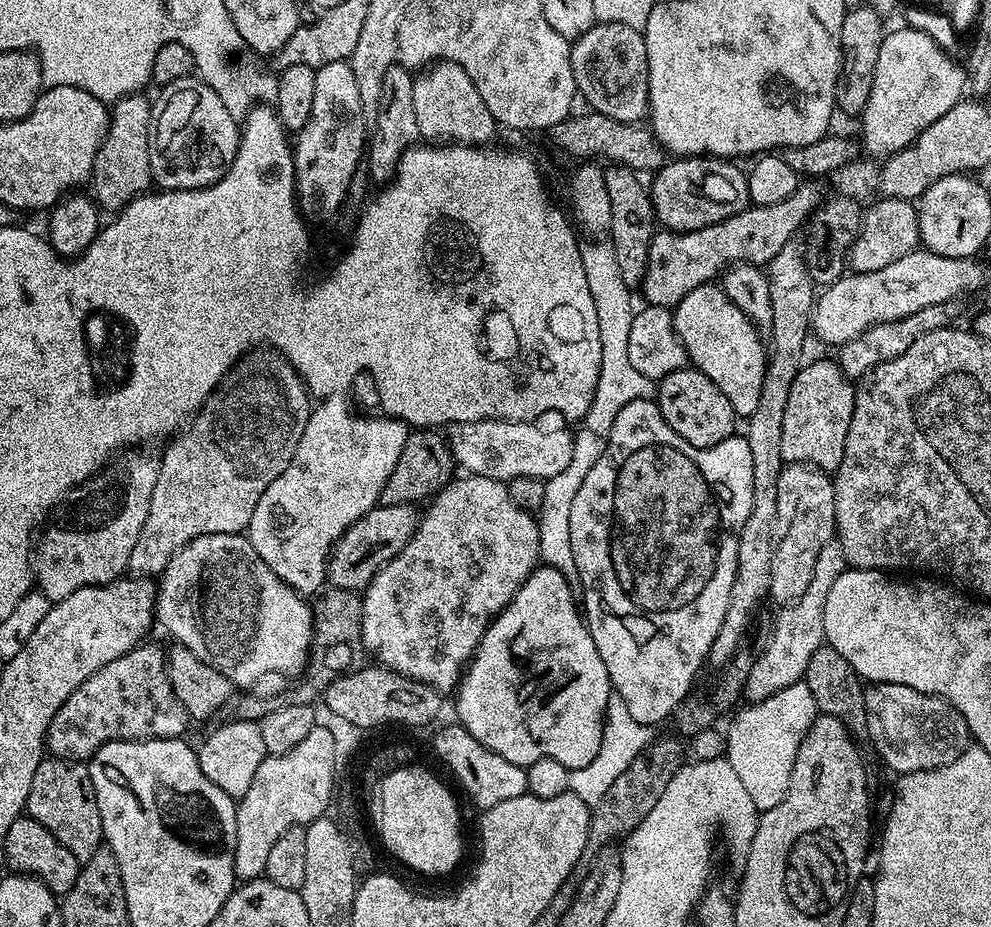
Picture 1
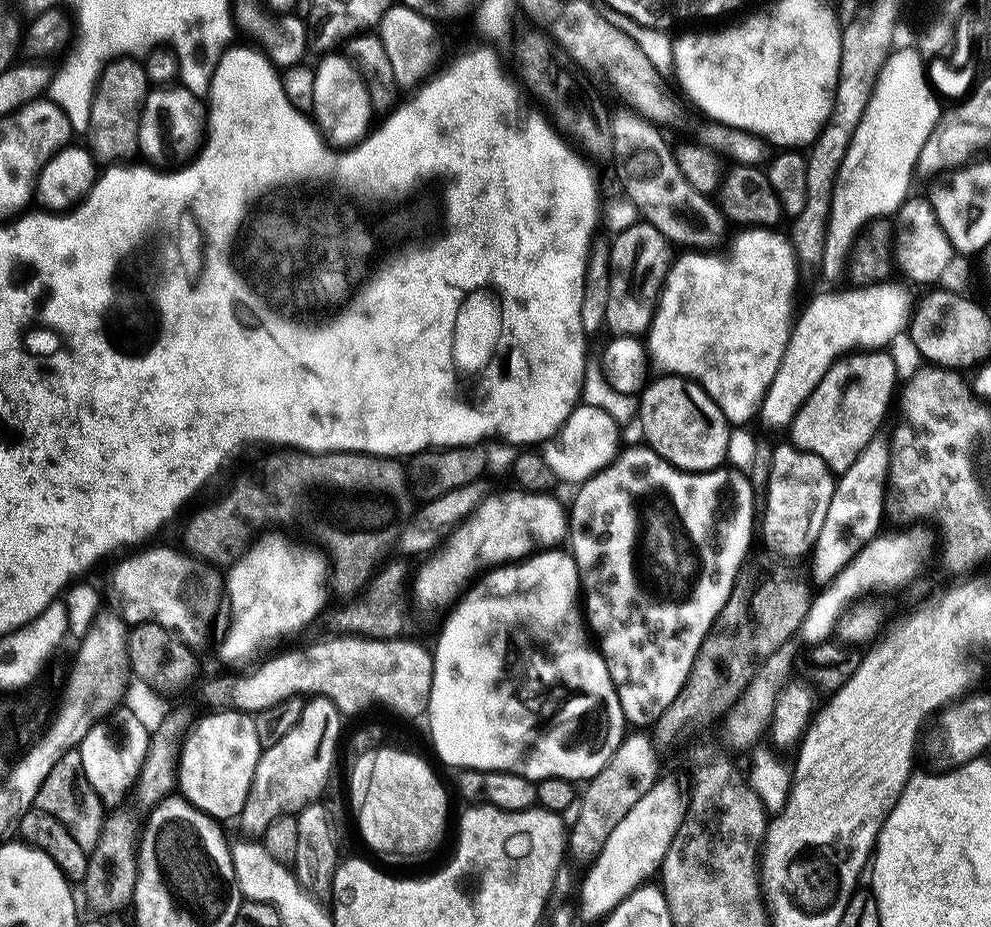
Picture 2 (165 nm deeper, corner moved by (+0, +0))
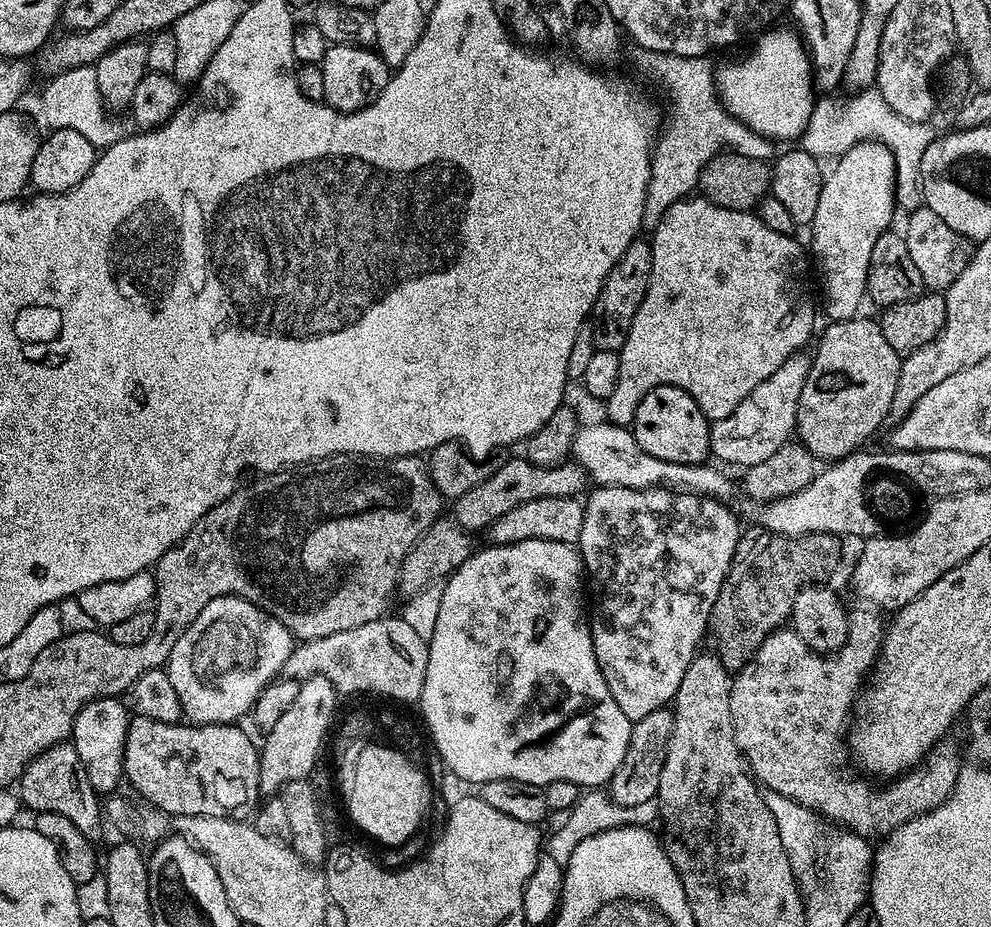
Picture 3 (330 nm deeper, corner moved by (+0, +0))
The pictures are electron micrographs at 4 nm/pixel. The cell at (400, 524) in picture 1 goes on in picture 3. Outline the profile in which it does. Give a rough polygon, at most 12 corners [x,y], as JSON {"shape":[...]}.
{"shape":[[504,460],[451,505],[469,534],[538,498],[579,497],[575,462]]}

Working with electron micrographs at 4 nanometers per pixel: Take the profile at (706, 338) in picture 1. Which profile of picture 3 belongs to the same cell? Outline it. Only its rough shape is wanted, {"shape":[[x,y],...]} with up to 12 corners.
{"shape":[[699,194],[654,226],[607,423],[715,422],[811,338],[796,238]]}

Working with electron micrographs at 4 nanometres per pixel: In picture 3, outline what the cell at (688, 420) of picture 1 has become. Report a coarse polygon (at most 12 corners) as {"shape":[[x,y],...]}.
{"shape":[[678,386],[638,402],[630,431],[646,454],[702,464],[710,421]]}

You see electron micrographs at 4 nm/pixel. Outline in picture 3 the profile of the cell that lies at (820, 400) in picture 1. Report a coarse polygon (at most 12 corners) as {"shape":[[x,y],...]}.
{"shape":[[873,320],[820,336],[799,443],[835,462],[889,419],[901,356]]}

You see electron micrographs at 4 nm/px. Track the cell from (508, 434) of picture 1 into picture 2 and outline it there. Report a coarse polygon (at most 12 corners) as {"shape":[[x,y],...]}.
{"shape":[[581,402],[542,445],[579,486],[616,459],[621,425]]}

